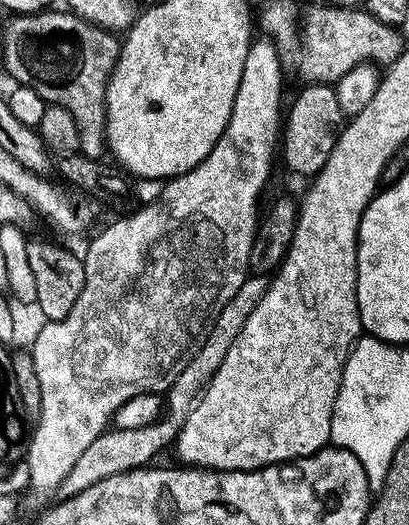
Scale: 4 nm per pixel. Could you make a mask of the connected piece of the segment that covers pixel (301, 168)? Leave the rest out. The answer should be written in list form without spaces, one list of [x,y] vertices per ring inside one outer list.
[[[306,84],[300,89],[302,92],[293,100],[293,105],[288,105],[287,113],[283,118],[283,133],[279,138],[279,156],[285,159],[285,164],[297,176],[312,178],[331,158],[331,150],[335,150],[335,142],[341,135],[343,117],[339,110],[339,98],[337,89],[332,84]]]

